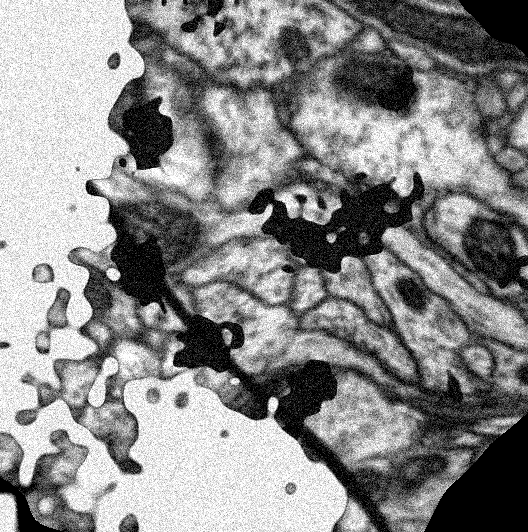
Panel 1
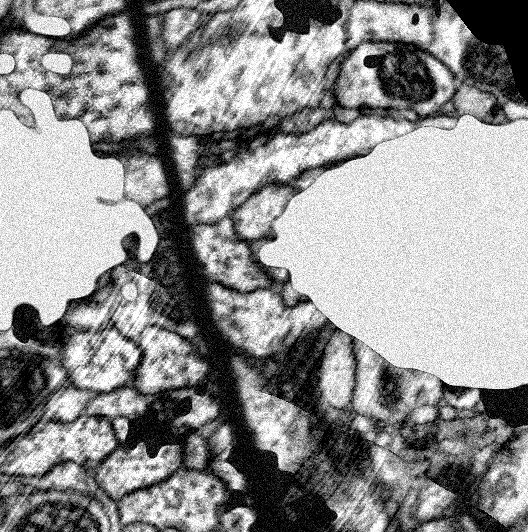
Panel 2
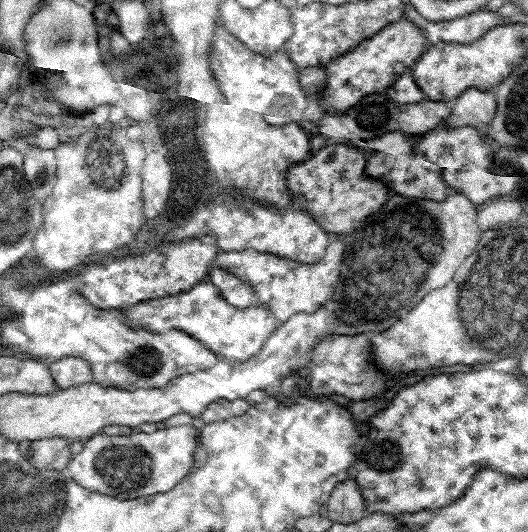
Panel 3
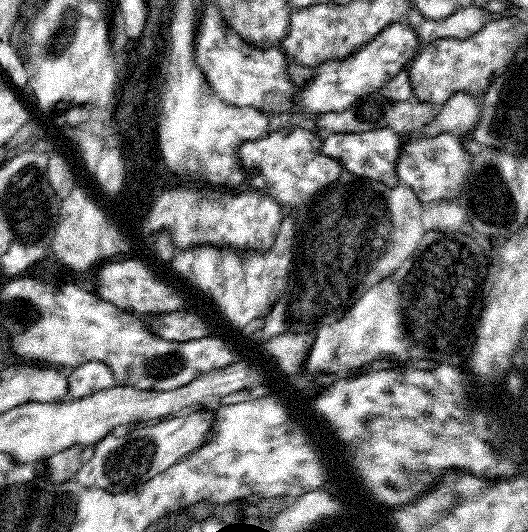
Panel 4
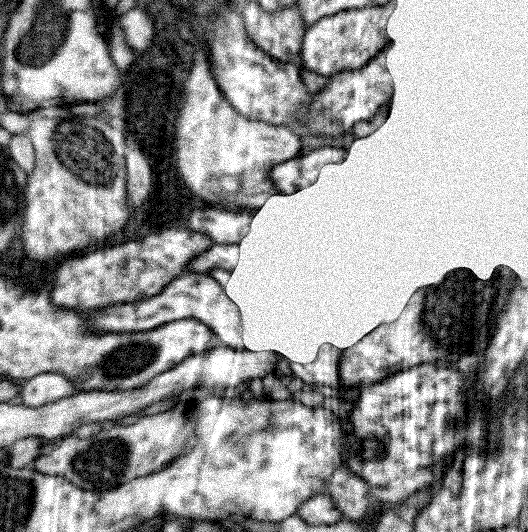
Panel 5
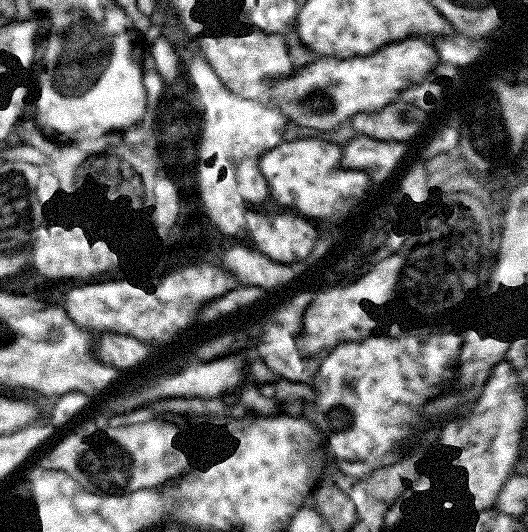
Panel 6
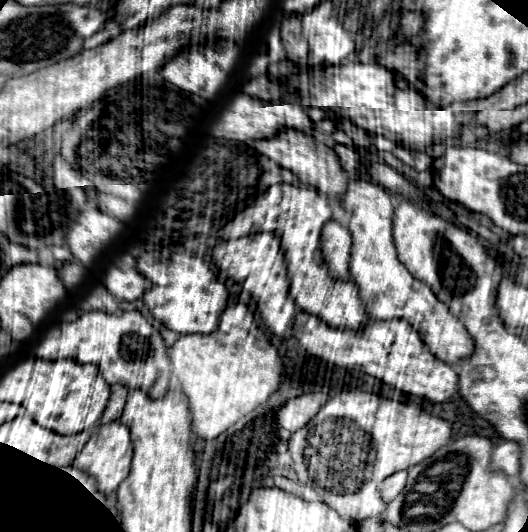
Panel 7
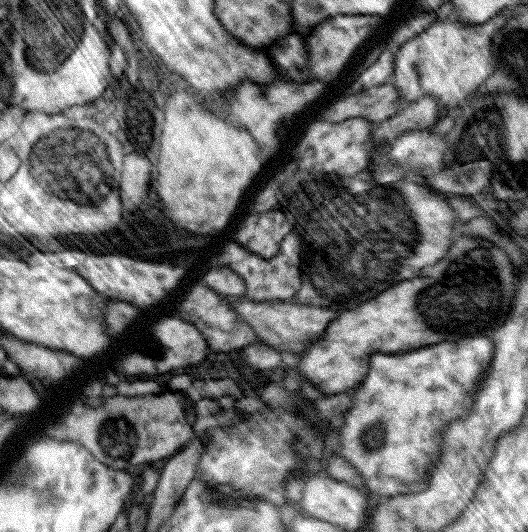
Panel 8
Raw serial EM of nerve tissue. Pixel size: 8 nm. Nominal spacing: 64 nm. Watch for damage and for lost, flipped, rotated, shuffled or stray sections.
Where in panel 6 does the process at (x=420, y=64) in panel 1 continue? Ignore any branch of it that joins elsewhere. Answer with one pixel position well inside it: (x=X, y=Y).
(x=308, y=529)

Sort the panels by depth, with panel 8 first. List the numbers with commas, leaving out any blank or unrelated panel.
8, 7, 6, 5, 4, 3, 2, 1

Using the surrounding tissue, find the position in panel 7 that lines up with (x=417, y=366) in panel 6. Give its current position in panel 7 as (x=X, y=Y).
(x=214, y=70)

